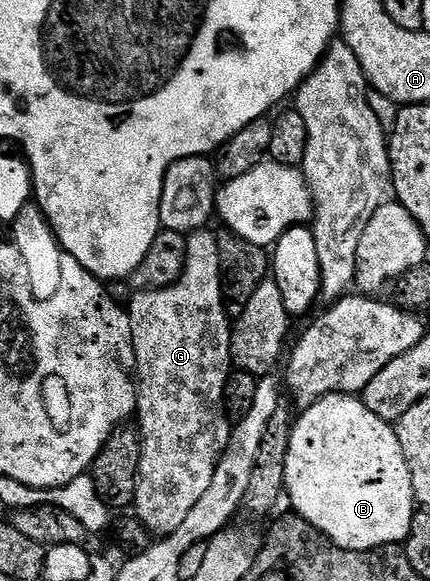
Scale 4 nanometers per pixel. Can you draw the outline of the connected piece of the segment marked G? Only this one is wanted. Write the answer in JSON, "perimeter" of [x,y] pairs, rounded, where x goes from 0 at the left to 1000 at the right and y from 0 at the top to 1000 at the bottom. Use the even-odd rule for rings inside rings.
{"perimeter":[[[477,391],[435,403],[433,453],[407,487],[384,497],[309,503],[307,516],[293,527],[307,565],[302,601],[316,606],[316,711],[326,718],[326,804],[316,823],[312,883],[344,909],[347,919],[372,928],[414,914],[451,866],[470,859],[479,838],[488,838],[488,824],[498,824],[498,804],[540,747],[535,719],[521,709],[521,668],[544,639],[540,559],[521,534],[526,506],[512,461],[512,427],[502,401],[488,396]]]}

